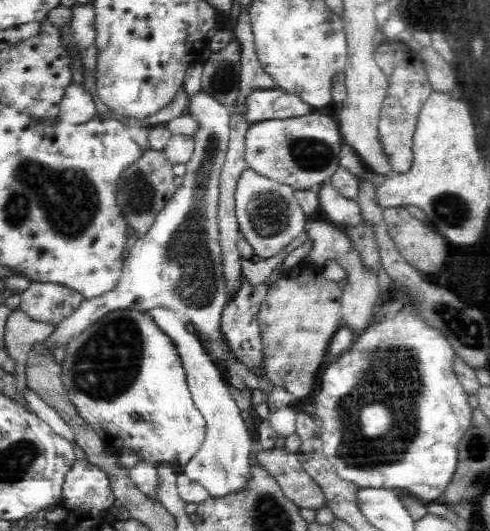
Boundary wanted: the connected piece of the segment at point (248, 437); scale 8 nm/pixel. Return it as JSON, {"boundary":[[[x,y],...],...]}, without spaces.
{"boundary":[[[154,307],[146,312],[153,318],[159,329],[168,335],[175,344],[195,407],[205,419],[203,443],[196,455],[191,457],[188,463],[185,463],[183,471],[191,481],[201,484],[208,494],[215,498],[241,491],[250,480],[250,461],[255,446],[253,436],[248,431],[247,424],[240,414],[239,406],[236,405],[228,390],[225,373],[221,372],[218,364],[211,359],[205,344],[197,334],[190,333],[175,312],[164,307]]]}

